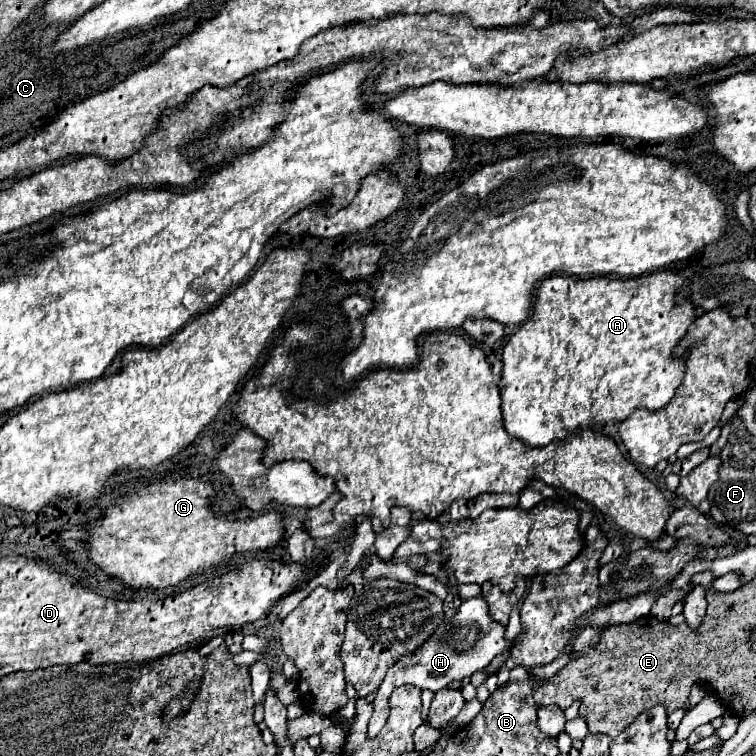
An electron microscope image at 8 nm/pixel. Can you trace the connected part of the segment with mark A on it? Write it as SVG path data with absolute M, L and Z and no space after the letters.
M656 271L650 275L642 275L636 279L612 279L612 277L592 277L592 279L572 279L570 276L554 275L550 279L544 279L538 287L538 297L534 303L532 317L516 331L502 353L502 381L500 381L500 393L502 393L502 415L504 415L504 427L506 431L526 441L529 447L545 447L551 442L560 441L574 433L576 429L600 429L610 421L624 421L632 415L636 407L644 407L650 411L658 411L664 407L672 395L676 393L676 387L680 385L684 377L684 359L672 359L672 349L678 345L678 341L686 335L688 325L696 319L696 309L682 297L678 291L688 285L688 281L682 281L674 271Z

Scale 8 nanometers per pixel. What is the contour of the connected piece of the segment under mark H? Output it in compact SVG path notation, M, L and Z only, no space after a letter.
M484 597L464 601L460 605L458 613L452 619L442 621L436 627L436 631L432 633L432 637L416 653L412 653L412 657L406 655L388 669L388 673L380 685L380 691L374 699L374 715L370 719L368 735L374 737L384 727L388 713L390 713L388 701L390 701L390 695L396 687L410 683L410 685L416 685L420 689L440 691L440 689L448 687L448 683L452 683L452 681L462 681L466 677L472 677L472 673L486 669L488 663L496 655L500 655L502 651L506 651L510 647L512 647L510 641L504 639L504 627L490 619L488 605L486 605Z

